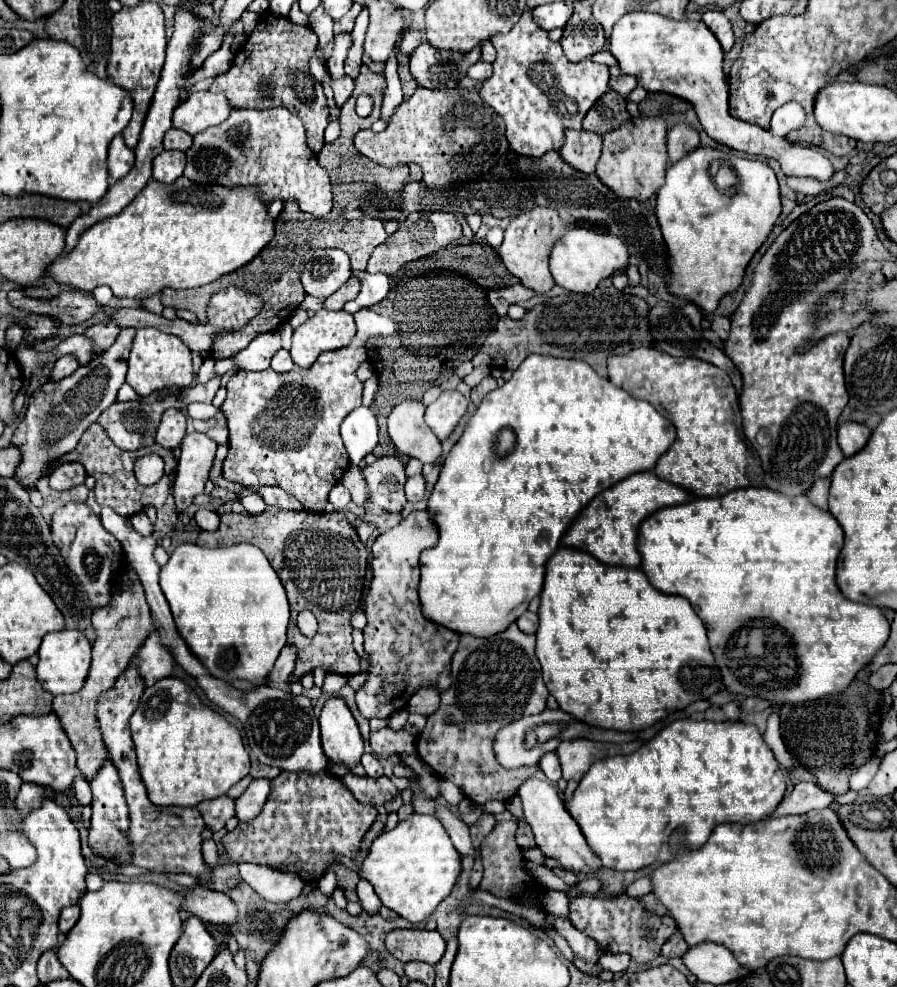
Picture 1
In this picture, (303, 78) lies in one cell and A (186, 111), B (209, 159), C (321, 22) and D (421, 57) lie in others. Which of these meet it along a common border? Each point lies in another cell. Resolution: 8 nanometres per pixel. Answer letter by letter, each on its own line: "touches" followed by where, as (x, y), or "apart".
A: touches (225, 97)
B: touches (291, 113)
C: touches (317, 37)
D: apart

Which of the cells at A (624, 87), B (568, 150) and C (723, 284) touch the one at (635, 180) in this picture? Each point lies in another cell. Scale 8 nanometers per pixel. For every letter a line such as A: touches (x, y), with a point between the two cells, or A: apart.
A: apart
B: touches (600, 153)
C: touches (664, 179)

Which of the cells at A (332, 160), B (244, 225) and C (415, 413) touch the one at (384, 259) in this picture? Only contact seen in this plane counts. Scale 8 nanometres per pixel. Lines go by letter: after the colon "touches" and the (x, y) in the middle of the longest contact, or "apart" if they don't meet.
A: touches (373, 250)
B: apart
C: apart

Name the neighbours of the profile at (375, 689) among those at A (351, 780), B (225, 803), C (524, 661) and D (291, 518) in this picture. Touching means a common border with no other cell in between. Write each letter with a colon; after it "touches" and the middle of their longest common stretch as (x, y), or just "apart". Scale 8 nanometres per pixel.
A: apart
B: apart
C: touches (450, 664)
D: touches (364, 598)

